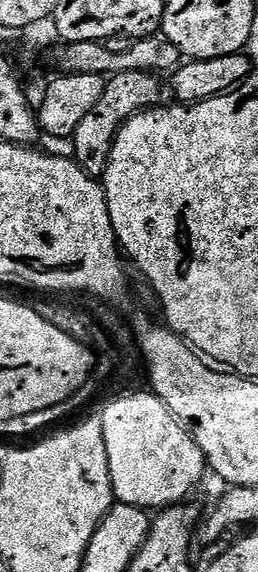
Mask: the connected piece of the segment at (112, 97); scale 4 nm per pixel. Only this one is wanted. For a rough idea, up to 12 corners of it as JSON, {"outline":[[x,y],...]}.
{"outline":[[130,70],[72,137],[75,162],[105,174],[122,125],[163,102],[157,74]]}

